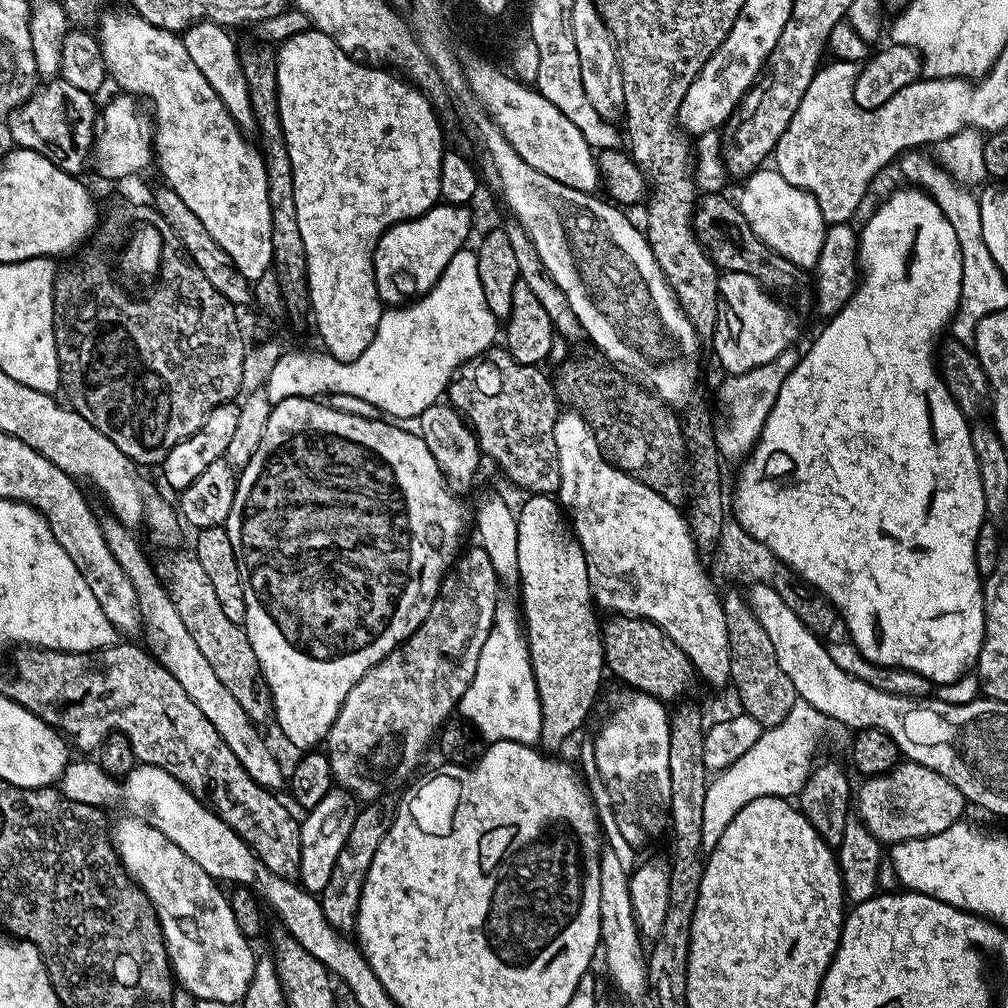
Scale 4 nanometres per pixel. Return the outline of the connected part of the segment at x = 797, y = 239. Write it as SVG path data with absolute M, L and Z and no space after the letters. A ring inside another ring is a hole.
M768 166L751 173L744 181L738 203L746 222L750 222L750 230L754 230L766 246L778 250L778 254L796 265L797 269L815 269L826 231L822 210L818 210L816 199L806 190L786 182L780 172Z

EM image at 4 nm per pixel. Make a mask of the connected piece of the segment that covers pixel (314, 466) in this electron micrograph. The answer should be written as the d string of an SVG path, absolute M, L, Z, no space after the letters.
M291 396L272 405L272 413L266 422L266 434L262 434L262 442L258 442L254 458L239 469L234 506L230 506L226 525L234 554L238 558L238 570L244 579L246 618L242 627L272 695L274 724L299 750L312 750L327 741L328 731L338 718L338 710L342 710L342 702L346 702L346 694L350 694L352 687L375 664L397 651L418 630L418 626L422 626L426 614L430 614L430 606L436 600L445 572L452 567L458 555L460 535L464 532L464 508L452 497L453 489L422 437L415 431L407 432L404 429L407 427L399 423L384 418L367 420L364 416L339 412L328 404L320 403L324 402L307 396Z

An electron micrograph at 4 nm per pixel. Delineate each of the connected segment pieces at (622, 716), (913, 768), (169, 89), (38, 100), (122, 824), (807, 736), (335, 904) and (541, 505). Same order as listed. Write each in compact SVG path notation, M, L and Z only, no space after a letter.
M635 690L627 693L629 696L624 696L616 704L616 709L609 714L604 720L604 725L596 732L596 749L593 750L592 756L596 759L596 772L604 779L604 788L608 791L608 800L612 803L612 816L616 819L616 832L629 844L632 848L640 848L643 844L651 842L655 836L660 836L670 824L670 809L672 806L672 795L670 794L670 719L669 709L666 707L665 701L654 698L648 695L647 692L638 692Z
M900 762L881 776L867 777L863 783L854 796L854 812L866 830L884 846L945 832L952 825L961 823L963 816L960 815L966 809L958 786L921 764Z
M131 10L120 12L117 16L101 15L98 20L98 39L100 43L101 56L107 68L107 75L113 80L116 79L117 89L123 90L129 96L137 98L145 96L152 103L151 119L154 121L154 156L160 160L160 172L164 175L163 183L174 190L174 194L178 194L178 198L182 198L182 202L186 202L186 206L190 206L190 210L194 210L198 222L202 222L202 226L206 226L206 230L210 230L210 238L214 238L214 242L218 242L218 246L222 246L222 250L226 250L226 254L230 254L230 258L234 262L234 266L244 275L249 282L255 282L258 278L262 278L262 274L266 274L272 268L272 243L270 242L270 198L268 197L268 179L266 178L266 166L264 158L261 156L259 149L244 141L245 133L236 127L234 118L224 108L222 98L218 98L214 94L214 90L206 82L206 78L202 78L202 70L198 70L198 66L194 66L194 62L190 62L190 54L186 54L186 46L183 44L181 37L174 32L168 32L164 28L154 26L150 22L146 22L141 16L137 16Z
M52 78L42 84L7 117L8 136L15 147L42 154L63 172L80 174L84 168L84 159L87 156L89 159L94 148L94 133L98 128L98 104L96 108L93 94L78 90L64 79Z
M120 814L116 825L111 825L110 839L116 856L124 867L133 884L137 884L146 894L146 898L156 909L156 917L160 919L160 929L164 935L164 945L168 951L168 962L174 973L175 979L182 983L183 991L189 992L197 1001L213 1000L214 1002L226 1002L229 1006L241 1003L254 978L257 953L252 953L253 946L250 940L243 936L238 923L234 920L234 913L229 904L229 897L220 888L221 885L213 880L198 862L186 858L162 830L154 830L146 822L142 822L137 816Z
M798 698L782 722L773 728L763 729L761 737L742 758L728 768L717 771L708 781L706 800L702 806L702 842L705 849L711 850L716 845L718 838L722 838L722 830L730 826L734 814L738 814L742 806L754 802L754 798L792 798L799 794L812 773L817 759L816 747L827 734L828 727L830 721L826 714L814 710L810 702Z
M385 794L379 800L365 803L364 808L355 813L350 826L350 838L346 838L346 846L338 854L338 862L334 862L334 871L326 882L324 889L318 894L322 914L326 914L326 922L334 926L342 934L348 934L355 929L358 906L362 898L362 886L366 882L366 874L370 870L370 862L374 862L374 854L378 854L378 846L382 846L382 838L390 830L396 817L398 807L397 797Z
M532 494L526 499L528 500L516 512L520 578L518 591L522 600L520 612L542 706L542 734L538 744L545 753L556 754L569 736L585 722L598 694L605 667L603 633L599 619L596 620L594 614L585 552L576 538L576 533L572 531L559 501L547 494Z

